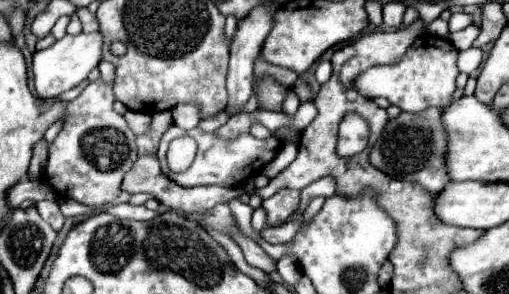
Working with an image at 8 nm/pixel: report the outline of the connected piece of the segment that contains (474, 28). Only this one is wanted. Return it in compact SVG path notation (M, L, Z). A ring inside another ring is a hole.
M470 25L470 27L466 27L466 29L458 31L458 33L452 33L450 35L450 41L456 43L458 47L462 47L462 51L464 51L464 49L472 47L472 43L474 43L474 39L478 35L480 35L480 27L478 25Z

